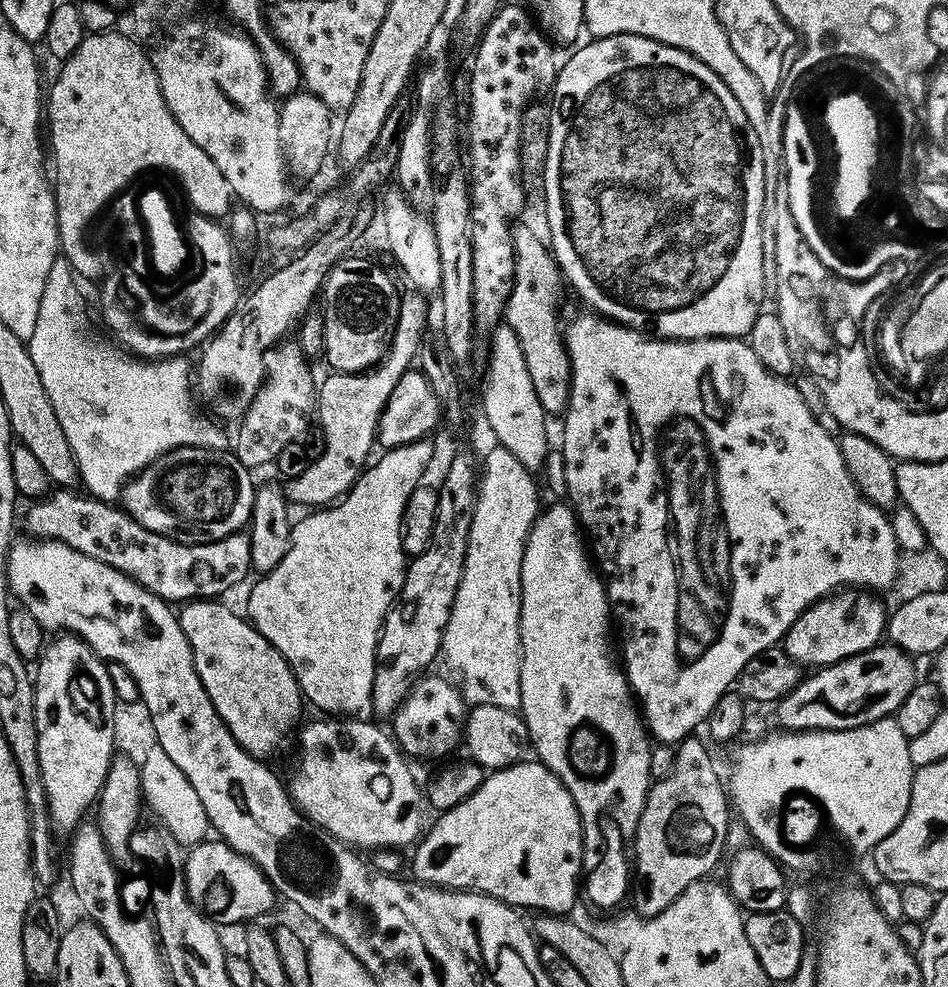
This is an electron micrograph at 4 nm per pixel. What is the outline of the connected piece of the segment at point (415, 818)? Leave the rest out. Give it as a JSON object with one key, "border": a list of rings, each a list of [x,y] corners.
{"border":[[[320,719],[324,720],[316,720],[308,725],[305,723],[299,729],[300,761],[292,772],[292,781],[289,779],[286,784],[293,804],[316,827],[329,832],[336,840],[341,840],[353,849],[404,850],[407,844],[415,845],[426,828],[426,823],[424,824],[419,810],[416,809],[416,803],[422,800],[422,788],[416,785],[416,776],[408,769],[409,761],[400,745],[387,731],[384,733],[380,729],[383,727],[379,723],[371,719]]]}

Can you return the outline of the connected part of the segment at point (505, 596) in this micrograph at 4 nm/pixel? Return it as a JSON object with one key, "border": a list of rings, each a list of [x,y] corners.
{"border":[[[493,446],[482,460],[476,509],[466,546],[461,574],[449,621],[446,622],[442,656],[460,675],[458,688],[469,705],[485,704],[519,709],[520,595],[522,554],[528,531],[541,511],[540,492],[533,473],[510,452]]]}

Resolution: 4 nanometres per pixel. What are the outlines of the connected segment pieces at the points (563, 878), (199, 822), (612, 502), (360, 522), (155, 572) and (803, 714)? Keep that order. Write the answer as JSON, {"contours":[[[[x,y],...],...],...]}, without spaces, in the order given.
{"contours":[[[[524,758],[509,768],[489,771],[472,794],[436,817],[436,825],[433,828],[431,825],[415,845],[413,881],[445,890],[480,892],[483,896],[498,898],[517,910],[540,908],[536,910],[544,914],[571,913],[582,876],[584,831],[574,798],[546,765]]],[[[153,745],[146,754],[145,762],[140,765],[140,786],[145,803],[150,804],[159,815],[157,817],[161,823],[174,834],[176,840],[184,847],[192,847],[209,835],[208,815],[205,807],[202,806],[201,798],[194,791],[194,786],[191,786],[189,779],[167,757],[166,750],[163,750],[160,745]]],[[[584,310],[581,316],[576,316],[572,321],[567,321],[562,332],[564,347],[568,349],[568,361],[572,364],[572,385],[568,387],[568,407],[562,413],[564,419],[564,441],[560,448],[564,451],[564,484],[568,487],[567,503],[576,518],[580,522],[580,527],[586,533],[590,541],[590,552],[594,557],[595,567],[601,577],[606,581],[608,590],[608,602],[610,605],[610,615],[618,625],[618,632],[624,637],[618,640],[618,644],[624,647],[624,660],[622,656],[622,667],[625,676],[628,678],[628,685],[632,688],[632,694],[638,701],[638,707],[643,715],[645,725],[653,741],[661,740],[664,744],[675,746],[681,740],[687,740],[693,735],[696,727],[703,725],[707,721],[711,711],[718,704],[724,692],[729,691],[735,685],[736,679],[740,677],[742,666],[750,662],[758,654],[762,654],[768,648],[775,648],[784,639],[784,635],[794,626],[796,619],[808,609],[810,605],[819,600],[825,599],[837,590],[847,587],[861,590],[871,590],[876,594],[884,594],[887,588],[891,589],[895,585],[896,577],[899,574],[899,562],[902,553],[902,546],[896,541],[896,532],[892,529],[892,524],[888,521],[889,513],[878,505],[872,504],[856,488],[855,480],[847,469],[846,462],[842,458],[842,450],[837,444],[837,437],[826,433],[819,425],[817,416],[810,414],[806,403],[802,400],[802,395],[796,389],[795,383],[791,379],[783,380],[780,376],[775,376],[766,365],[760,361],[760,356],[752,344],[740,338],[729,338],[726,336],[712,336],[708,340],[662,340],[659,338],[649,338],[647,335],[633,332],[632,329],[624,327],[622,324],[615,324],[613,320],[606,320],[599,314]]],[[[425,438],[415,440],[409,444],[403,444],[397,448],[387,449],[382,458],[375,460],[360,474],[352,489],[338,503],[327,508],[313,511],[313,516],[308,516],[305,520],[296,520],[292,526],[292,545],[286,550],[286,558],[274,566],[274,570],[259,577],[260,581],[248,592],[248,612],[247,619],[259,632],[264,635],[280,651],[282,658],[291,666],[296,681],[300,684],[303,699],[309,705],[321,708],[324,714],[356,714],[359,708],[367,709],[372,698],[372,683],[375,674],[375,652],[376,644],[379,641],[380,630],[387,618],[388,611],[397,600],[400,588],[403,586],[404,573],[406,567],[406,553],[401,545],[401,520],[405,512],[406,502],[409,501],[410,494],[421,487],[424,470],[429,465],[433,441]]],[[[52,490],[49,491],[48,495],[37,499],[28,508],[28,513],[23,513],[22,524],[28,527],[27,535],[32,538],[39,538],[42,540],[57,540],[62,542],[66,546],[70,546],[74,550],[78,550],[82,554],[86,554],[90,558],[98,558],[98,562],[106,562],[106,566],[114,566],[114,570],[118,570],[122,574],[126,574],[134,582],[138,582],[146,589],[148,592],[153,592],[158,598],[167,600],[169,602],[187,602],[189,600],[198,600],[201,598],[220,598],[223,597],[223,592],[228,592],[231,590],[235,584],[240,584],[244,579],[247,578],[248,572],[252,568],[252,559],[250,558],[250,542],[248,541],[247,535],[244,532],[236,532],[233,536],[227,536],[221,540],[215,540],[209,544],[183,544],[177,540],[171,540],[166,538],[162,534],[154,534],[154,530],[146,530],[146,526],[142,526],[133,516],[128,515],[124,511],[123,507],[117,506],[115,503],[98,500],[95,496],[91,494],[85,494],[83,491],[76,492],[77,490]]],[[[881,642],[862,654],[817,667],[813,676],[805,675],[790,694],[776,701],[774,711],[780,723],[777,725],[789,732],[817,732],[850,730],[889,719],[918,683],[915,662],[895,644]]]]}

